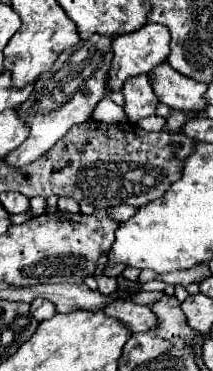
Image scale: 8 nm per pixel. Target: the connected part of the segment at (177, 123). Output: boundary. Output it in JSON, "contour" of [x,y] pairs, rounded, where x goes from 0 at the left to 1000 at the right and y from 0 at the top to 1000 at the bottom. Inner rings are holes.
{"contour":[[[803,291],[775,340],[784,340],[793,356],[850,356],[850,345],[859,345],[897,318],[915,318],[906,302],[859,302],[859,296],[812,296],[812,291]]]}

